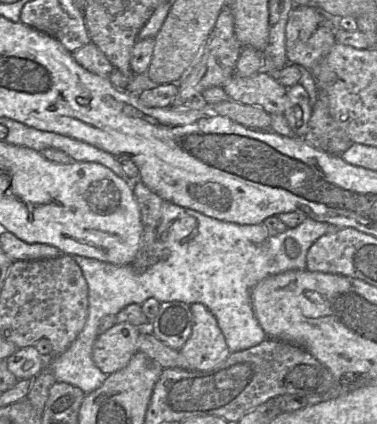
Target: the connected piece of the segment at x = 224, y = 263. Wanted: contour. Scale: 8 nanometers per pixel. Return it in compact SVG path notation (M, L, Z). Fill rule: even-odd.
M164 201L161 221L156 230L153 264L144 272L137 272L132 265L114 265L72 256L87 283L88 314L83 329L69 348L49 364L56 382L76 386L85 395L98 389L107 377L92 359L100 320L106 315L116 315L130 304L141 305L149 298L160 303L177 301L204 305L216 318L230 353L261 344L268 336L253 311L253 288L269 276L290 270L306 270L306 257L311 246L320 237L338 230L339 227L333 224L307 217L295 228L272 235L263 223L241 225L225 222ZM287 239L293 239L299 245L299 254L295 258L290 258L286 253Z

